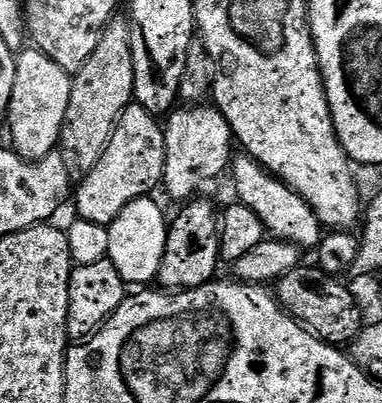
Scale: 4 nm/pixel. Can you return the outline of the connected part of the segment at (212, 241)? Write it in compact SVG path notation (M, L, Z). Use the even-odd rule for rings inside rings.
M192 199L184 203L176 220L170 221L165 242L165 258L161 258L161 270L157 280L164 289L182 290L196 288L202 284L210 284L216 279L215 272L221 265L221 249L219 233L221 231L221 216L207 200Z

